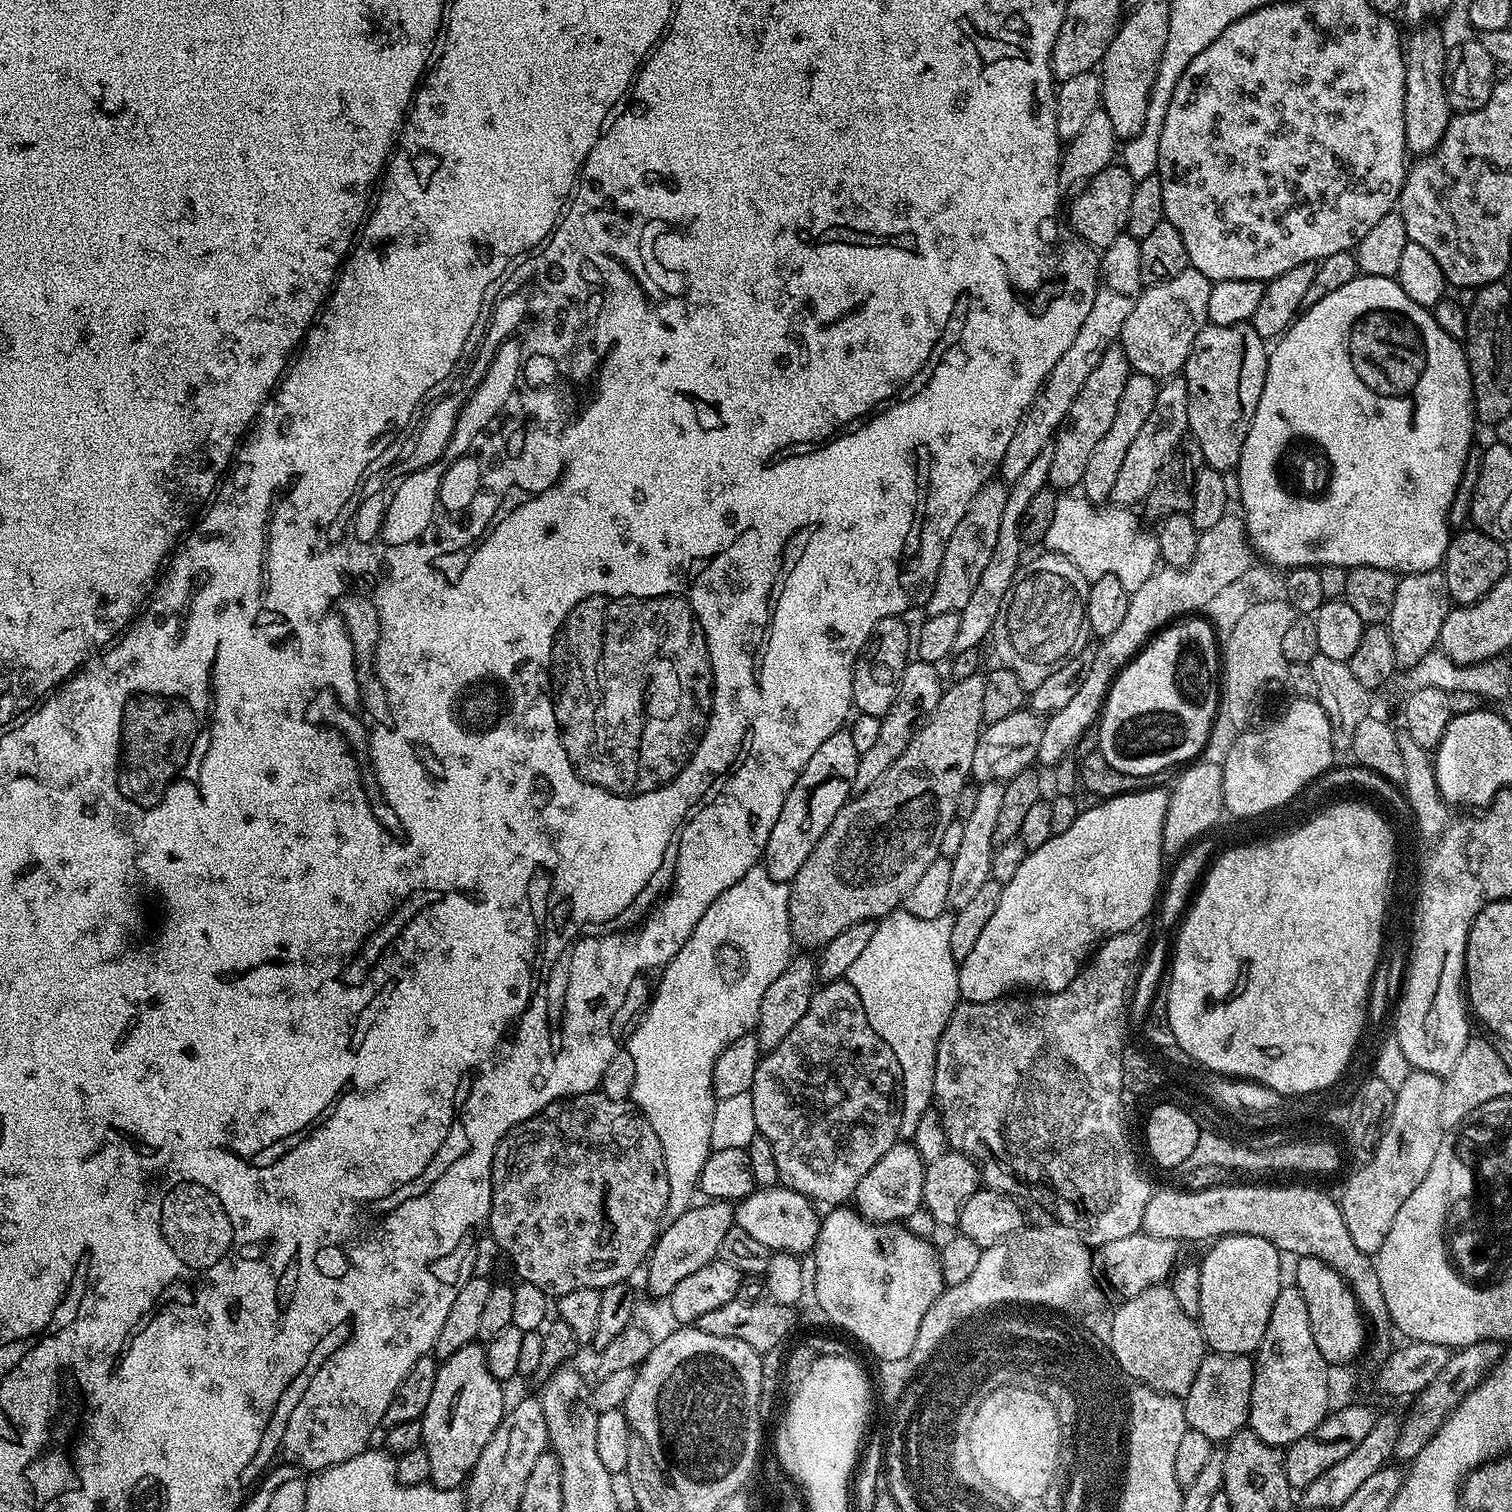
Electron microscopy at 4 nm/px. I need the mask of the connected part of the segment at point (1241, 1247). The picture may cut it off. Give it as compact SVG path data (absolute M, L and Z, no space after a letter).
M1252 1235L1221 1236L1212 1246L1205 1254L1204 1261L1200 1260L1198 1264L1201 1274L1201 1310L1198 1319L1200 1332L1211 1351L1247 1356L1259 1348L1262 1334L1266 1334L1266 1326L1270 1322L1270 1310L1274 1310L1274 1298L1278 1298L1280 1293L1282 1253L1266 1238Z

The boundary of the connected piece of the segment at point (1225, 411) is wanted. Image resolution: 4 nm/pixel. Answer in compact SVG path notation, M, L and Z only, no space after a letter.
M1251 323L1234 326L1205 324L1194 338L1194 346L1186 358L1182 375L1188 391L1188 431L1202 446L1204 463L1215 472L1231 473L1239 465L1240 451L1248 437L1254 414L1258 410L1258 398L1262 398L1262 386L1266 382L1269 349L1264 348L1265 337L1252 328Z

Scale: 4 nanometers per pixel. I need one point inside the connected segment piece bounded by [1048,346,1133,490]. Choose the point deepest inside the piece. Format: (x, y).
(1086, 422)

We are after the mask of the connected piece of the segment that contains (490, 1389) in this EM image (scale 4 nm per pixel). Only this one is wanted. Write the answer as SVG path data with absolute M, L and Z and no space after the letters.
M479 1343L462 1346L436 1369L430 1403L420 1417L422 1447L430 1458L431 1483L438 1488L459 1489L467 1481L478 1456L490 1442L500 1420L505 1416L506 1403L501 1381L490 1374L486 1354Z

